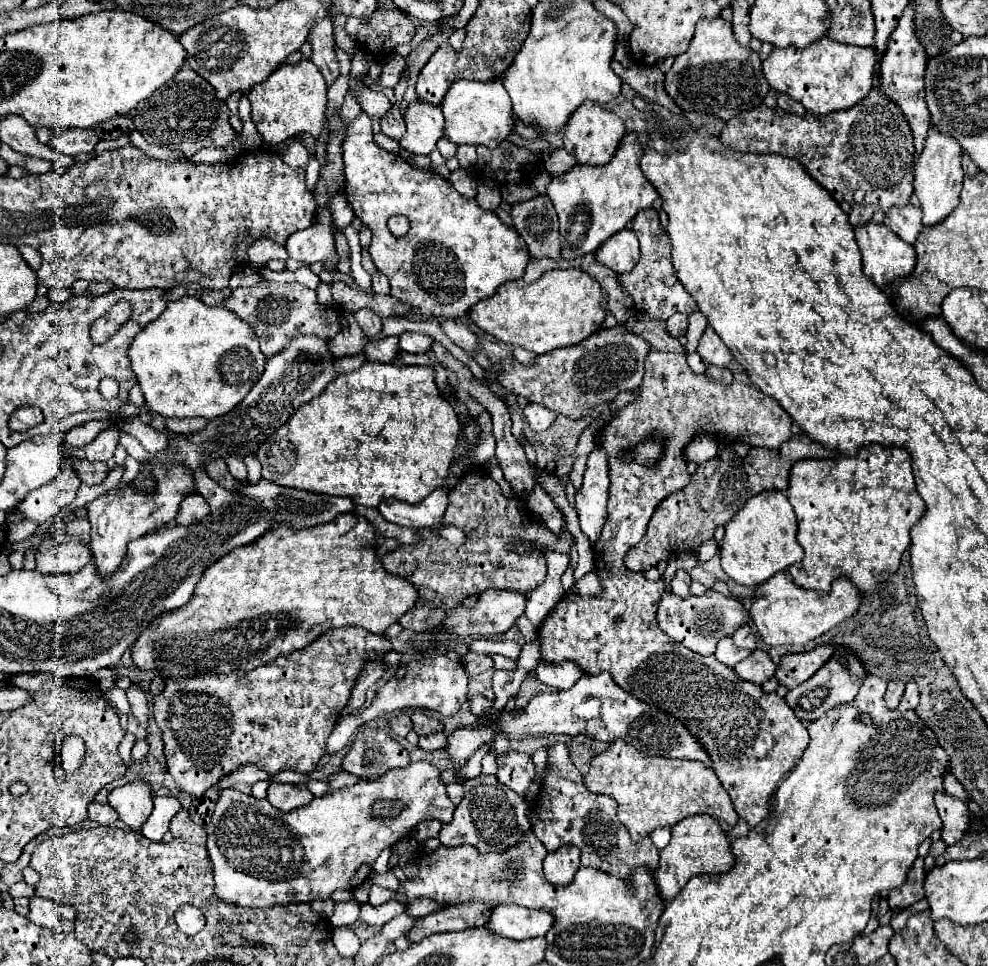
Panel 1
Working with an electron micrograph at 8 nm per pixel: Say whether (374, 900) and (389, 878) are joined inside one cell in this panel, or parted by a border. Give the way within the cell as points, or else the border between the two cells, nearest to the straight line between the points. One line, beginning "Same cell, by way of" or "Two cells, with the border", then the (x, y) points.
Two cells, with the border (372, 885), (386, 888), (388, 891), (393, 891), (394, 893), (398, 894)

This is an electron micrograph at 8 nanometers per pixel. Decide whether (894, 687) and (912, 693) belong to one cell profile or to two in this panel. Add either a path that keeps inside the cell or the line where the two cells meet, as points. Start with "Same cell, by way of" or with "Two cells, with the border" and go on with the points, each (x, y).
Two cells, with the border (897, 709), (899, 707), (899, 704), (901, 703), (901, 698), (905, 693), (906, 685)

